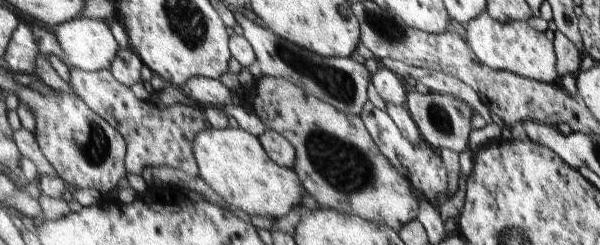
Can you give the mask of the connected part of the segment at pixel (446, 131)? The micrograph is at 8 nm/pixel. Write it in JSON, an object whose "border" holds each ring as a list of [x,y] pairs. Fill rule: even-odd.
{"border":[[[410,91],[406,93],[406,103],[404,107],[410,113],[410,119],[414,121],[414,125],[418,127],[422,141],[432,149],[432,151],[440,151],[440,149],[450,149],[454,153],[462,153],[462,151],[470,151],[468,147],[468,133],[470,129],[470,115],[472,109],[458,97],[452,95],[440,95],[440,93],[416,93]]]}

